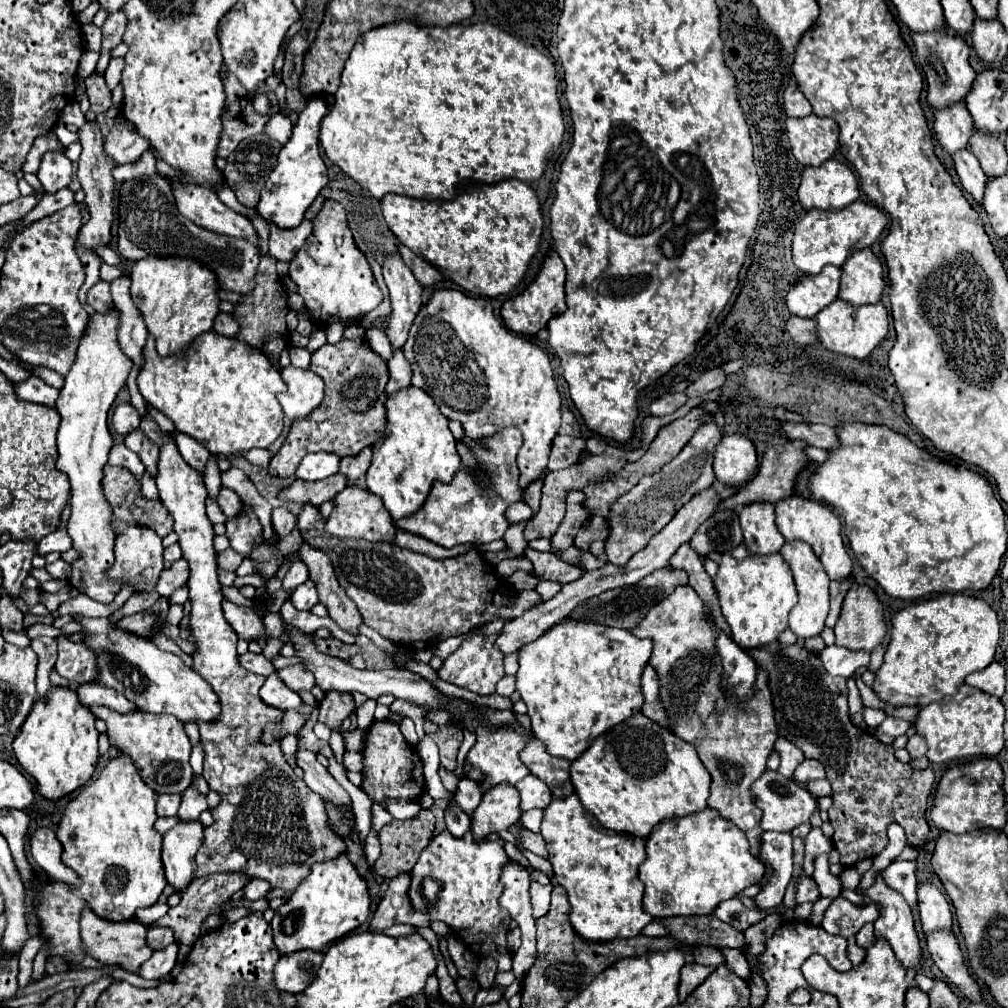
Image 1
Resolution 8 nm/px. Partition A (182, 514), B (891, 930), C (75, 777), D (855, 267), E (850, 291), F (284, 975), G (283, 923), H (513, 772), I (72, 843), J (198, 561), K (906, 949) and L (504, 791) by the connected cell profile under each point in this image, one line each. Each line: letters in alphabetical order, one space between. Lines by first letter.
A J
B K
C
D E
F
G
H
I
L

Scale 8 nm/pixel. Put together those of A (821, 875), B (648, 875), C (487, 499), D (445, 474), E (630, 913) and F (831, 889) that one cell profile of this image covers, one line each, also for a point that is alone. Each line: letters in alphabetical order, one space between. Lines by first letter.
A F
B
C
D
E

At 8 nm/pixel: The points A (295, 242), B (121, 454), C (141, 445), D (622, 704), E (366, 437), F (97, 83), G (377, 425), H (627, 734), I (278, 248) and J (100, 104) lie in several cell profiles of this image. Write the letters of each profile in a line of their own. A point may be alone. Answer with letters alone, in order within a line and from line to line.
A I
B
C
D
E G
F J
H

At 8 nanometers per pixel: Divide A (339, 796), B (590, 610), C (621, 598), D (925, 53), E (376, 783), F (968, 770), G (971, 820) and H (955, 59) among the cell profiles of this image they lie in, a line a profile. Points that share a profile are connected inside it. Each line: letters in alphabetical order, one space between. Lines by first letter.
A
B C
D H
E
F G

